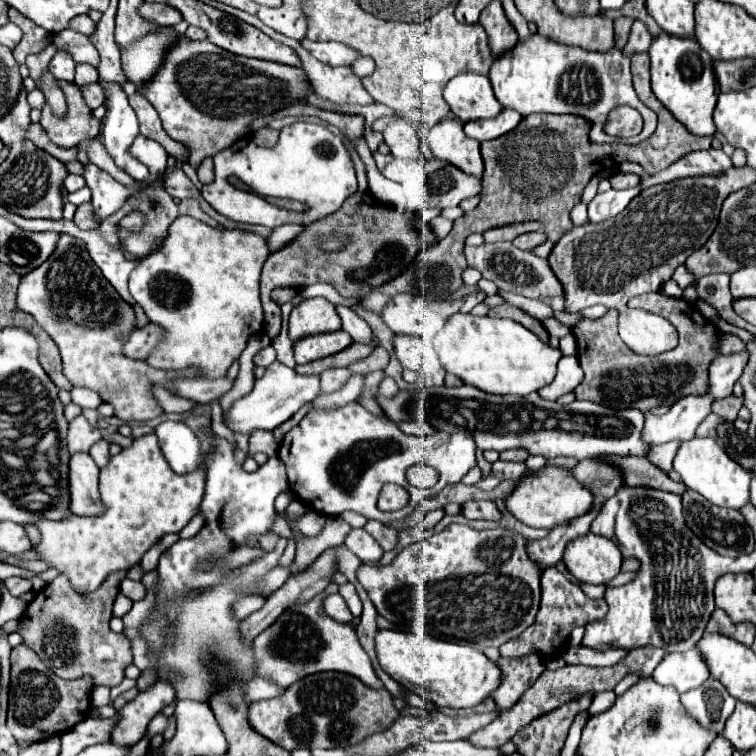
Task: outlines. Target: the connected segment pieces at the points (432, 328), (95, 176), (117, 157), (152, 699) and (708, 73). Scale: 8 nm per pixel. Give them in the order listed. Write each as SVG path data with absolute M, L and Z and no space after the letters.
M413 294L393 296L383 308L381 318L395 334L411 336L433 336L443 328L445 322L423 296Z
M85 164L85 180L93 192L91 204L93 204L93 214L95 218L99 218L99 222L103 222L113 212L121 210L125 200L131 196L129 188L94 164Z
M109 84L107 90L109 90L111 108L107 124L103 128L103 144L114 162L119 164L120 169L125 170L137 181L146 180L149 176L147 166L143 166L141 162L133 160L127 154L129 144L139 134L139 122L135 118L135 110L131 108L127 94L123 92L121 86Z
M153 684L145 692L139 692L135 700L117 712L117 722L113 726L111 738L119 744L137 744L151 718L175 700L175 690L169 684Z
M661 34L649 48L651 56L651 88L657 100L691 132L697 136L713 136L717 126L713 122L713 108L717 102L717 82L713 74L711 56L697 44L697 40L675 38Z

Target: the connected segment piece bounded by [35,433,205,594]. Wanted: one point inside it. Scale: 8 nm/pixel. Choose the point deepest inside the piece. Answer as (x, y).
(145, 499)

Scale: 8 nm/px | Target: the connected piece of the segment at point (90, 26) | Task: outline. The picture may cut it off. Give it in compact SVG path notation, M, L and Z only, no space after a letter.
M81 14L79 18L71 20L71 28L77 30L77 32L81 32L81 34L85 34L85 36L89 36L95 30L95 22L87 14Z

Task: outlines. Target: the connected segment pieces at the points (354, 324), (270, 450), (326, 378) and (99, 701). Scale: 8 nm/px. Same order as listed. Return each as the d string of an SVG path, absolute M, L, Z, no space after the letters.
M335 304L335 308L337 308L339 318L343 320L343 330L349 332L355 342L371 342L373 332L371 332L369 324L357 312L353 312L353 308L349 308L345 304Z
M257 430L257 438L249 438L249 456L255 456L259 452L265 452L267 456L277 456L277 450L279 442L269 430Z
M329 368L321 374L321 388L323 392L335 392L343 386L343 382L347 382L349 378L349 368Z
M95 686L93 692L91 692L91 704L93 706L105 706L109 704L109 688L103 688L103 686Z

